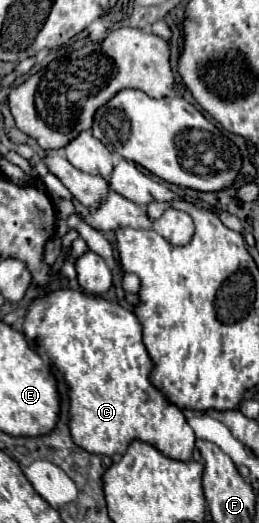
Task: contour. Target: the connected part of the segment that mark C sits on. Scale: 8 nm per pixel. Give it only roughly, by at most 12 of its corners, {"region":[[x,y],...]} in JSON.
{"region":[[43,293],[23,333],[63,373],[75,445],[177,461],[195,433],[131,309]]}

